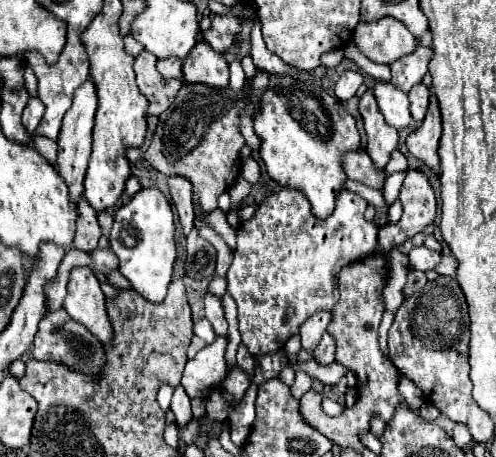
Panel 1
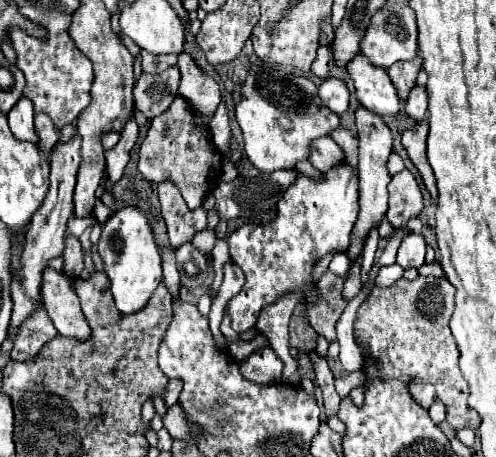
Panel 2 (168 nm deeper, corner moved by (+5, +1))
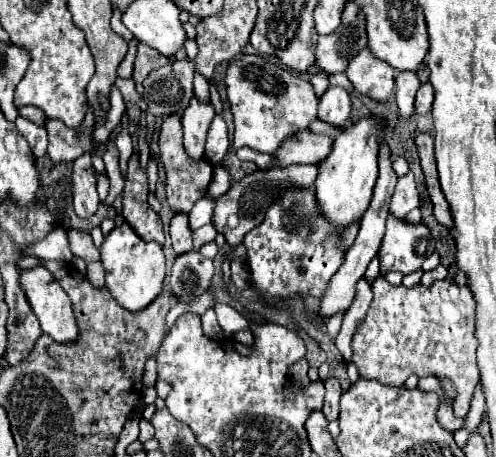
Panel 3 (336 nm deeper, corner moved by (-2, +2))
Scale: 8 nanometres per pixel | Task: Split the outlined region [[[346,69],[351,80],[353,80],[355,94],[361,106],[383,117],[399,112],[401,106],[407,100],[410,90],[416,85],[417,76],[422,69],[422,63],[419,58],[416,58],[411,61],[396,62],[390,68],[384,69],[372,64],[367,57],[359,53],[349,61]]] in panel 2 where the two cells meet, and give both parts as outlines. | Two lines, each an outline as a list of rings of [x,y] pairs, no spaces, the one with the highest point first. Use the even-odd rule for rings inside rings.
[[[360,53],[349,61],[346,69],[362,107],[381,117],[399,112],[403,103],[386,69],[372,64]]]
[[[419,58],[406,62],[396,62],[396,64],[386,69],[393,86],[396,88],[397,95],[401,99],[401,103],[405,103],[410,90],[415,87],[421,69],[422,63]]]

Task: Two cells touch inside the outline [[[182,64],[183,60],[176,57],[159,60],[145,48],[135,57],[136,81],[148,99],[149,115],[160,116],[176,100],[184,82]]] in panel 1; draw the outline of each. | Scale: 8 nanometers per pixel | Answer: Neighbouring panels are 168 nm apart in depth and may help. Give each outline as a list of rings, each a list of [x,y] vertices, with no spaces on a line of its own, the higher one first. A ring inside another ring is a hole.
[[[143,48],[135,57],[134,71],[138,88],[149,102],[148,114],[160,116],[176,100],[180,88],[179,80],[165,79],[157,68],[156,55]]]
[[[169,57],[168,59],[161,59],[157,62],[158,71],[165,79],[179,80],[180,83],[184,82],[182,73],[183,60],[176,57]]]

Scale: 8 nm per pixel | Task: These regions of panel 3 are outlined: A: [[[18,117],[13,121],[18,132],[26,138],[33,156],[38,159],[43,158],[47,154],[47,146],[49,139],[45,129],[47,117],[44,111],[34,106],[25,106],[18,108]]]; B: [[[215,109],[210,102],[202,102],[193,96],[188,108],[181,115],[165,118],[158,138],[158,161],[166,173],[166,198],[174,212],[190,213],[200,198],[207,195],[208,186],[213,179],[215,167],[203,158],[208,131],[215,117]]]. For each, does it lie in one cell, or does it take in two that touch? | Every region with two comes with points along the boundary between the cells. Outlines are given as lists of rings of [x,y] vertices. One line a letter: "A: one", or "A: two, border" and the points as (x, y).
A: two, border (18, 114), (31, 120), (44, 127)
B: two, border (181, 115), (182, 143), (185, 152), (193, 158), (202, 158)

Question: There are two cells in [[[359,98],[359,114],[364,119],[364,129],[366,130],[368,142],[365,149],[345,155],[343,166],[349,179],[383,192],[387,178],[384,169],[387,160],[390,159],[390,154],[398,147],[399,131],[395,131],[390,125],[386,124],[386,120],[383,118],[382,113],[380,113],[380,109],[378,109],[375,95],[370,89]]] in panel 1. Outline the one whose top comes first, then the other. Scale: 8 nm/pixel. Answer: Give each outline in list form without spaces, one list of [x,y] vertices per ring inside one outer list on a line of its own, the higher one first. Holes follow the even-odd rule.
[[[370,89],[359,98],[359,114],[364,119],[364,129],[368,138],[365,151],[378,169],[385,169],[390,154],[398,147],[399,131],[386,124],[378,109],[375,95]]]
[[[365,149],[345,155],[343,164],[346,175],[353,181],[358,181],[371,189],[384,191],[387,174],[384,169],[378,169]]]

